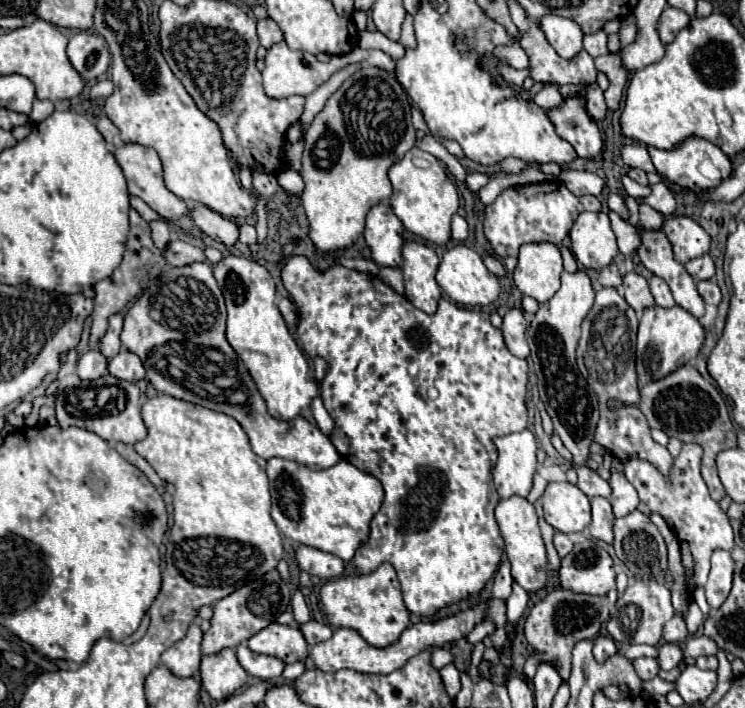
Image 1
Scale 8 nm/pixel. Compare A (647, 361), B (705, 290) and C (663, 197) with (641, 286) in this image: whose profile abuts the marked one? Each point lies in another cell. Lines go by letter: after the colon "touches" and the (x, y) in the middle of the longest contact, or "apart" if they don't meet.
A: touches (646, 307)
B: apart
C: apart

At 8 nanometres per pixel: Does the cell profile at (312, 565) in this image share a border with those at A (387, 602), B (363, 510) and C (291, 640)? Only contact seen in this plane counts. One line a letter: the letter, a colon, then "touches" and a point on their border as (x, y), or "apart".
A: touches (332, 578)
B: touches (321, 550)
C: apart

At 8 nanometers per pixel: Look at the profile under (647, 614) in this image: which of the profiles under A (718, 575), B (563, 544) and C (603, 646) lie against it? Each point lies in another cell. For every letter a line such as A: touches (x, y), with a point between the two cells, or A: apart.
A: apart
B: apart
C: touches (611, 638)

